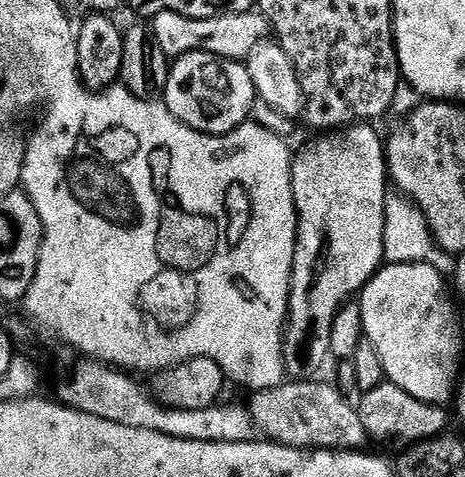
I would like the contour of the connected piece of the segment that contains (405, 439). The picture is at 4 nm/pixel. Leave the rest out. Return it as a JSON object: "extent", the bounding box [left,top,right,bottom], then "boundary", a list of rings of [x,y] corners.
{"extent":[357,380,448,452],"boundary":[[[385,380],[377,388],[373,388],[373,392],[362,395],[358,400],[360,402],[357,402],[357,409],[361,424],[365,424],[368,439],[387,450],[402,452],[419,442],[448,433],[447,414],[443,406],[417,400],[392,382]]]}

